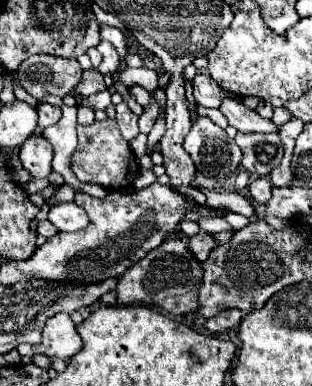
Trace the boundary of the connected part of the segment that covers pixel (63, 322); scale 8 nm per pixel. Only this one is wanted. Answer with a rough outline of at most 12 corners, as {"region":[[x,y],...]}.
{"region":[[71,316],[47,320],[39,346],[25,356],[69,360],[83,348]]}

